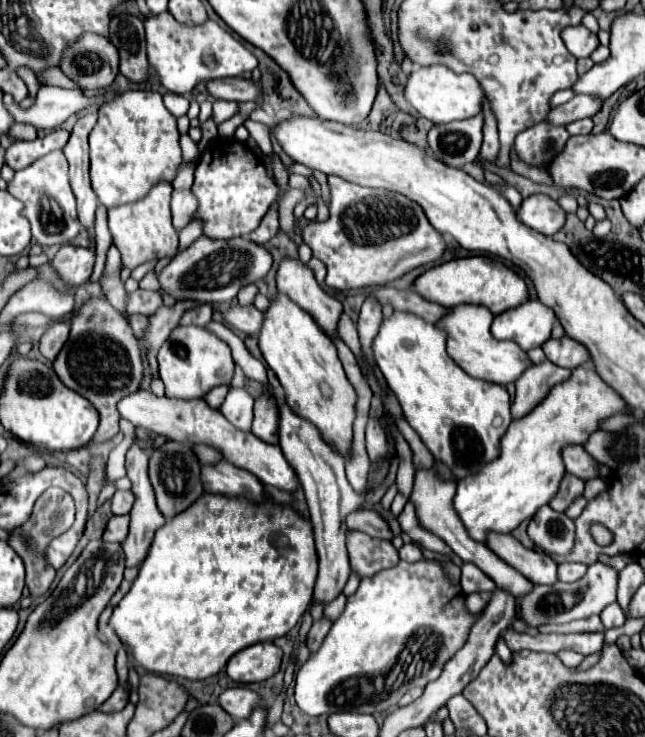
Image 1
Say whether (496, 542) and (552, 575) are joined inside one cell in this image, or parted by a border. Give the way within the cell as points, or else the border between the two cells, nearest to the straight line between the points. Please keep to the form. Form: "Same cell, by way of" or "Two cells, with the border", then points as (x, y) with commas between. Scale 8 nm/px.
Same cell, by way of (523, 562)

